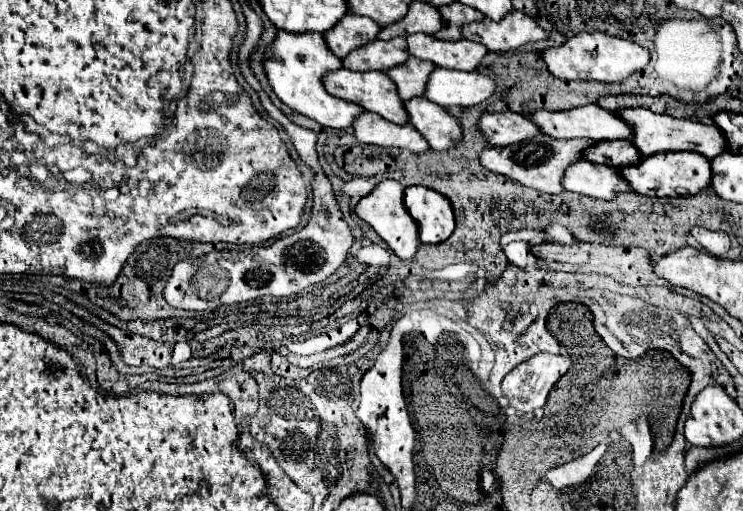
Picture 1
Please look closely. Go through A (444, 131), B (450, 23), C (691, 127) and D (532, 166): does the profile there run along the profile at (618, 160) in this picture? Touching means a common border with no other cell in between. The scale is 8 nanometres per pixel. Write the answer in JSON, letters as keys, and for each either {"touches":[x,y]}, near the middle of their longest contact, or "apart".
{"A":"apart","B":"apart","C":{"touches":[636,147]},"D":{"touches":[585,149]}}

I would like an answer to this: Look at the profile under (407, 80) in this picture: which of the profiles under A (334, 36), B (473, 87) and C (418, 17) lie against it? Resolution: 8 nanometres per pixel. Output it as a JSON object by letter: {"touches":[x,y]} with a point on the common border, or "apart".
{"A":"apart","B":{"touches":[427,80]},"C":"apart"}

